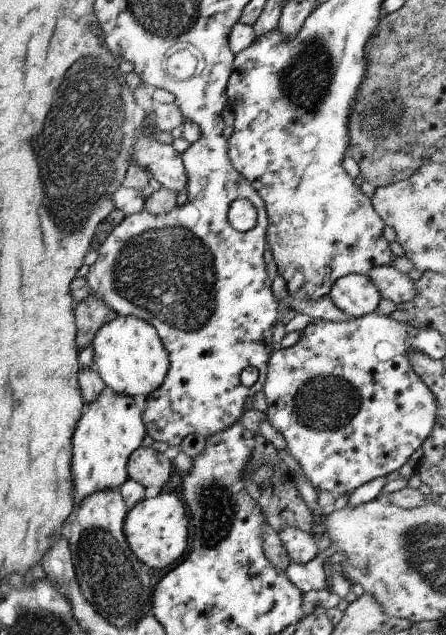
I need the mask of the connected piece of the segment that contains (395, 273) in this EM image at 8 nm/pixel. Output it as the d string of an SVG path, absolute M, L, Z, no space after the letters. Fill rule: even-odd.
M390 265L371 268L366 275L377 286L382 298L391 299L397 306L417 295L414 280Z

